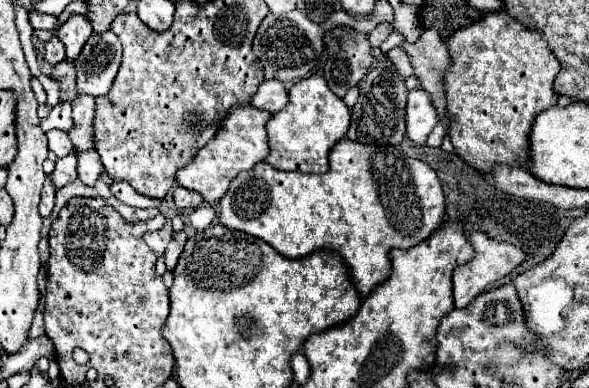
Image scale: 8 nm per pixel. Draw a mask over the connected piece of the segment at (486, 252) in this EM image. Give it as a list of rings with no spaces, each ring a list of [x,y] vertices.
[[[473,232],[467,236],[471,240],[471,246],[475,250],[473,260],[469,260],[463,266],[457,266],[453,272],[453,296],[455,296],[455,308],[465,308],[475,296],[479,296],[489,284],[497,282],[499,278],[507,276],[515,266],[519,266],[525,260],[525,252],[513,244],[507,242],[497,242],[493,238],[489,238],[487,234],[481,232]]]

